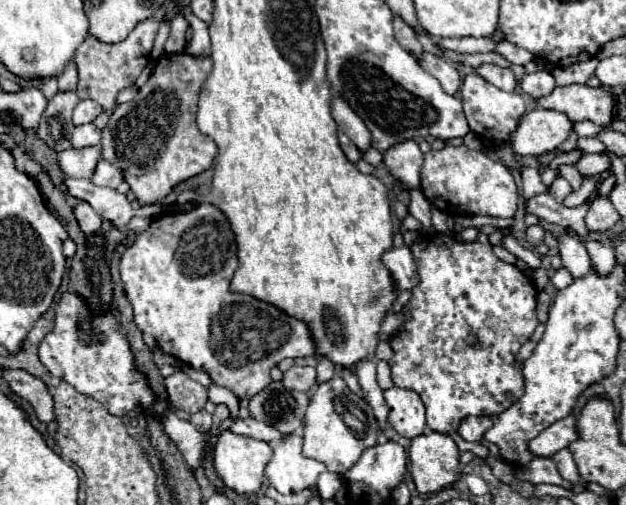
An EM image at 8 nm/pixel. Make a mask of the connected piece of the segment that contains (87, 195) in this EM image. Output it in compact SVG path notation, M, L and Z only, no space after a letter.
M66 175L62 177L62 183L66 185L66 197L76 197L90 203L96 213L100 213L118 229L128 225L128 221L134 217L134 209L130 207L126 195L120 195L114 189L102 189L90 179L70 179Z

